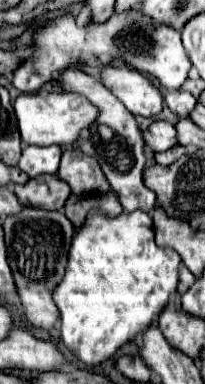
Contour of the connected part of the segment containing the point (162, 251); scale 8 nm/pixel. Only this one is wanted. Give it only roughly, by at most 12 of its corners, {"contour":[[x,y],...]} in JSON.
{"contour":[[91,210],[53,292],[83,364],[177,290],[181,258],[135,210]]}

